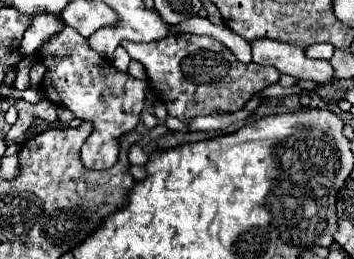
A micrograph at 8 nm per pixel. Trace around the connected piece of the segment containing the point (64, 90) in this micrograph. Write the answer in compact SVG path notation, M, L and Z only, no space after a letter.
M65 27L63 33L47 41L39 51L41 63L47 67L41 89L55 105L67 107L79 119L93 123L93 133L85 141L80 157L87 169L109 169L119 155L119 139L139 123L147 83L117 71L105 57L97 55L75 29Z

